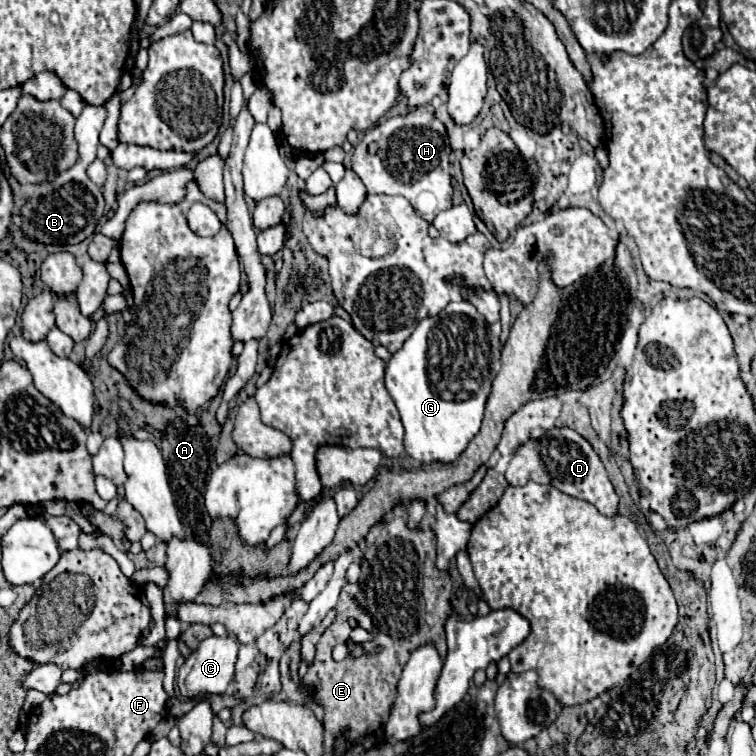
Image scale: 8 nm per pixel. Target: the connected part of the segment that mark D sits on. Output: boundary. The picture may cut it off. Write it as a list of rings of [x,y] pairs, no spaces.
[[[552,427],[550,431],[546,431],[544,437],[528,439],[518,447],[512,461],[508,463],[506,481],[510,485],[522,487],[530,479],[536,483],[554,485],[556,489],[560,489],[570,497],[584,499],[592,503],[606,517],[614,517],[618,513],[618,495],[606,475],[600,457],[582,435],[578,435],[568,427]]]

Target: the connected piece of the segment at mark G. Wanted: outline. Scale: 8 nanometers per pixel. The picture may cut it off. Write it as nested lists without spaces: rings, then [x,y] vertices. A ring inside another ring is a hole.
[[[468,301],[448,303],[438,317],[418,323],[414,333],[392,355],[386,365],[386,389],[396,403],[404,425],[404,447],[410,457],[420,463],[452,463],[456,461],[472,437],[480,431],[484,405],[490,395],[492,381],[500,369],[500,345],[488,335],[488,323]]]

